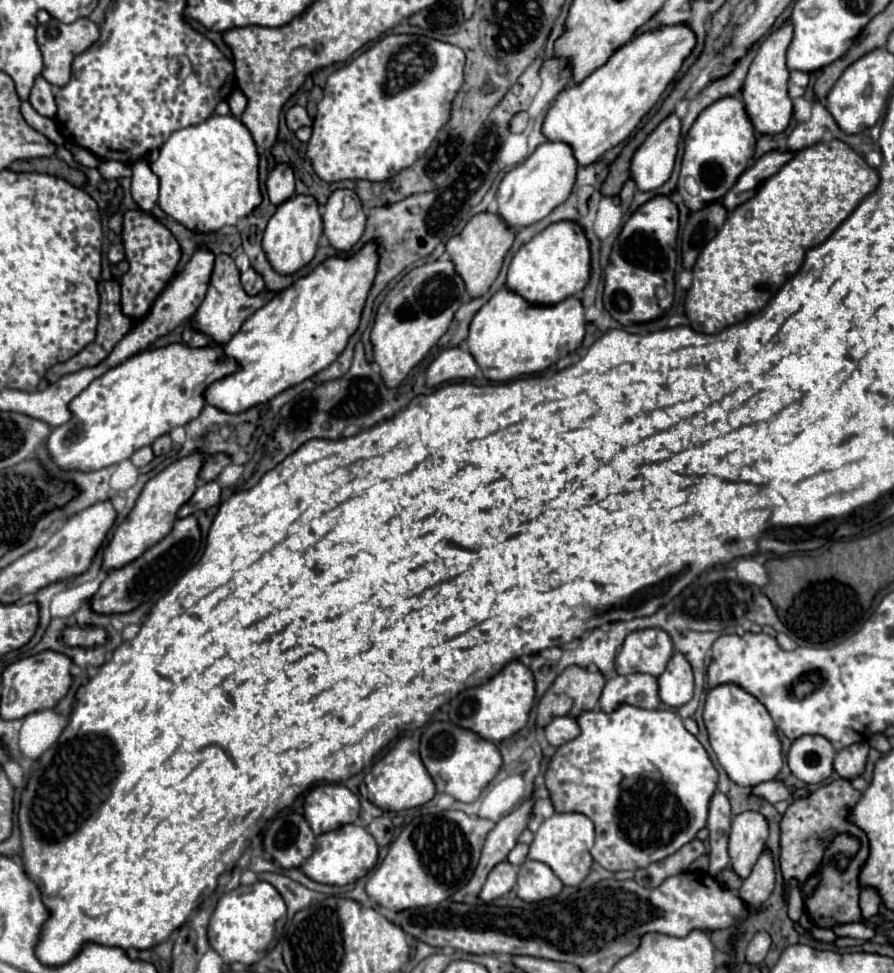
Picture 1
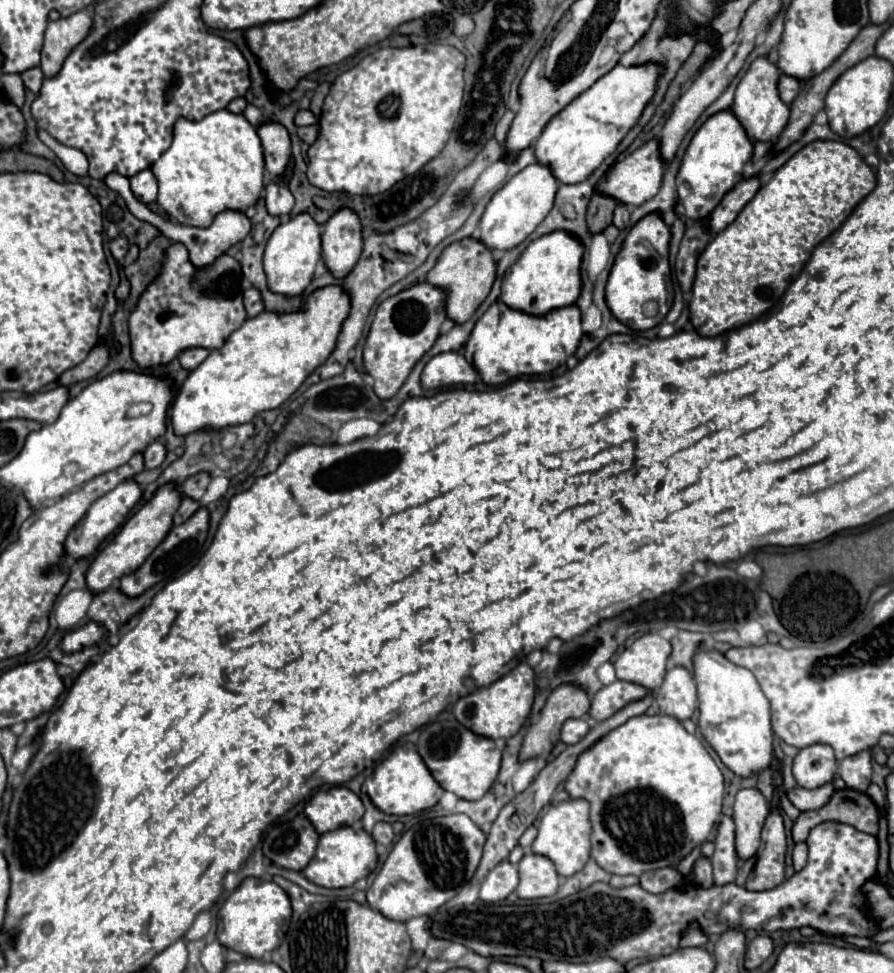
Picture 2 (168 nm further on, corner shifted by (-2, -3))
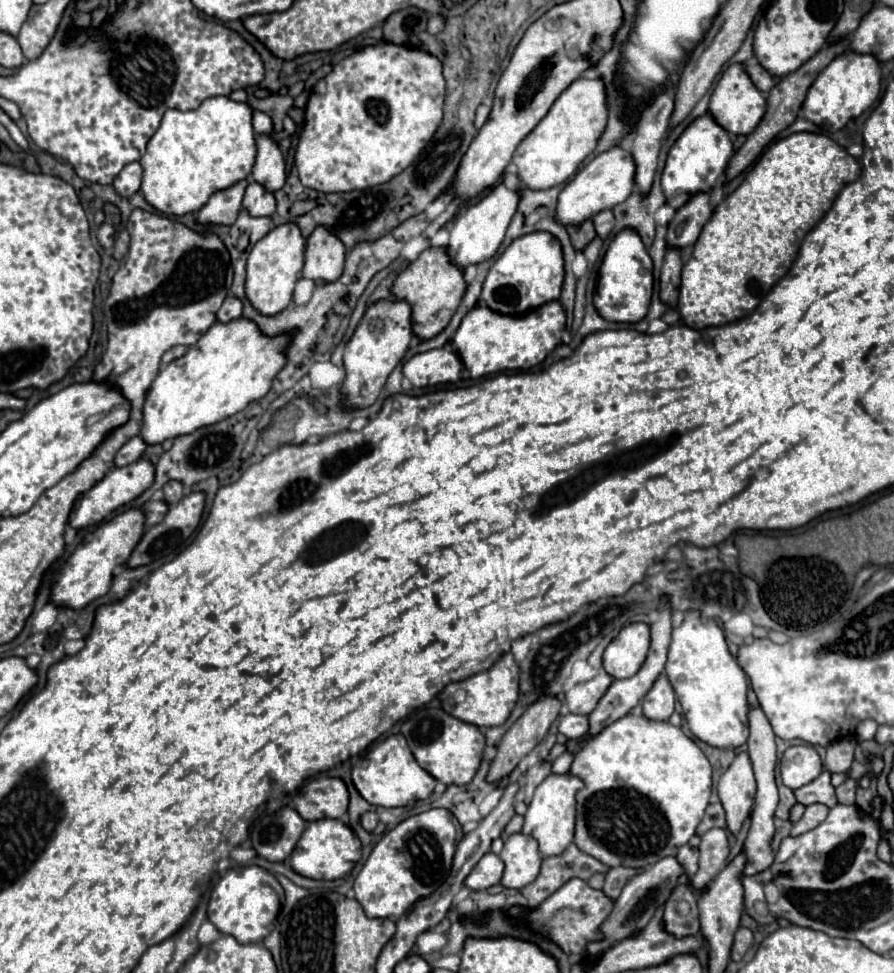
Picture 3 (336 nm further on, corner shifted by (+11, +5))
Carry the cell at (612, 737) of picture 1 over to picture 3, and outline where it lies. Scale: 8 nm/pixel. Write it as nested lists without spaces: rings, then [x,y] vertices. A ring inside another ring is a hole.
[[[633,714],[609,724],[585,746],[581,746],[573,756],[569,774],[581,778],[587,790],[583,796],[577,796],[575,844],[581,852],[597,858],[609,868],[647,868],[661,858],[675,856],[679,846],[689,842],[689,838],[695,834],[695,828],[709,804],[713,786],[707,756],[689,736],[683,734],[681,728],[665,720],[649,720]]]

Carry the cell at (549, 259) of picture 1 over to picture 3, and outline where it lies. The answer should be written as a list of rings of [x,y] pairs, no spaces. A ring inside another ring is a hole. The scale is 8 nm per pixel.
[[[531,232],[513,240],[495,260],[483,282],[481,298],[495,312],[521,316],[531,308],[557,300],[561,294],[563,276],[561,242],[555,236],[549,236],[549,232]]]

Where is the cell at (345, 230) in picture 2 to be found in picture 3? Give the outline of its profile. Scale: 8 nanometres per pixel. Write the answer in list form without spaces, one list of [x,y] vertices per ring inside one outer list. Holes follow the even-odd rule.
[[[315,228],[307,238],[303,276],[311,280],[333,282],[341,276],[345,264],[345,246],[327,228]]]

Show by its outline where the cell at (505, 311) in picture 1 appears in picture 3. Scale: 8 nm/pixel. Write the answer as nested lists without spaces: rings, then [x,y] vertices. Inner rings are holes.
[[[559,302],[543,304],[525,316],[501,316],[487,306],[475,306],[463,318],[457,328],[451,346],[461,356],[463,366],[469,370],[471,378],[483,378],[503,370],[529,370],[541,364],[547,354],[555,350],[561,342],[565,330],[565,312]]]

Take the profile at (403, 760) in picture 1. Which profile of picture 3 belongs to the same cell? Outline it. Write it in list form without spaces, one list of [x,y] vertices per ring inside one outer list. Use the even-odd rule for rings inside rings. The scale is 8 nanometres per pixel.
[[[403,734],[387,736],[383,742],[379,742],[375,748],[371,748],[357,764],[353,766],[353,784],[359,790],[359,794],[373,806],[383,808],[395,808],[405,806],[409,802],[417,802],[427,798],[435,788],[435,778],[425,772],[413,754],[409,752],[409,746],[405,742]]]

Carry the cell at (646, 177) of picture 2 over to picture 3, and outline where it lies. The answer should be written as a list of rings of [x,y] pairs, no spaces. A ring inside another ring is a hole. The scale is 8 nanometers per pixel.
[[[615,146],[599,156],[595,156],[575,178],[563,188],[557,200],[557,220],[561,224],[581,224],[587,218],[593,218],[597,212],[613,208],[629,198],[635,188],[635,160],[631,152]]]

